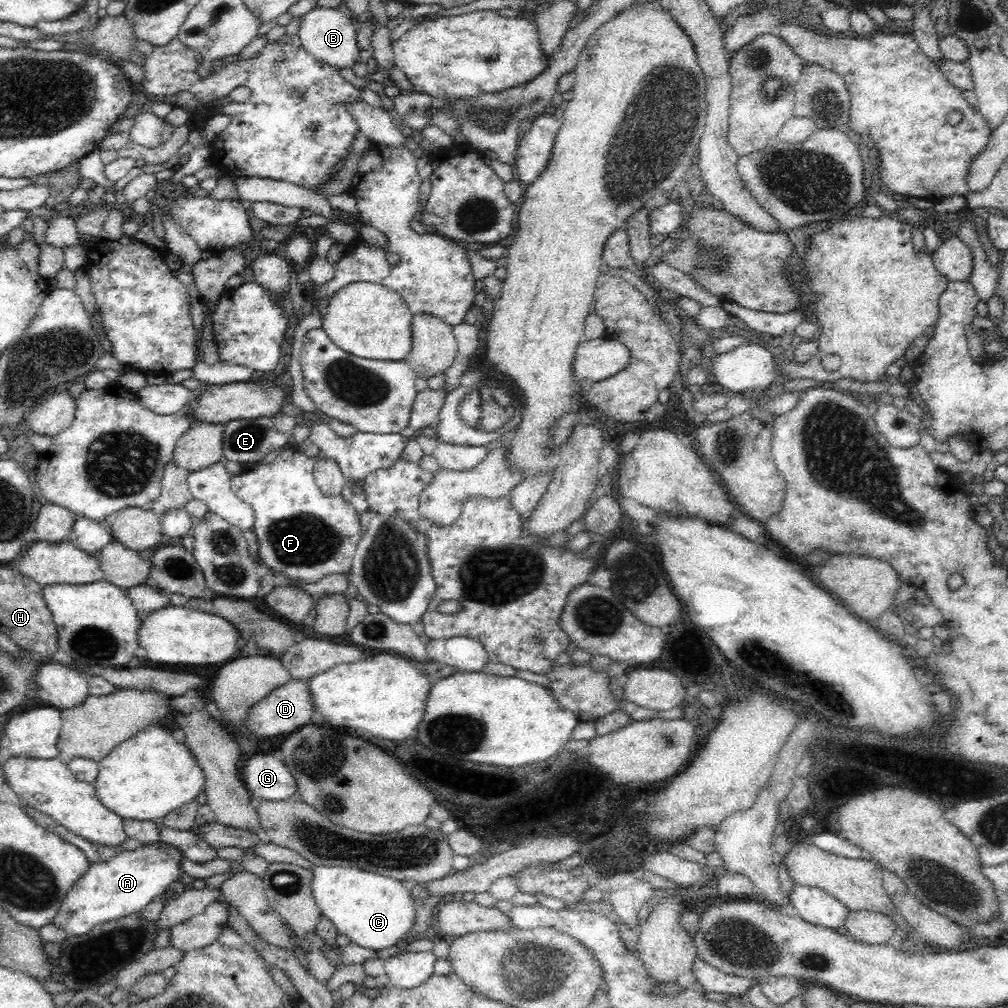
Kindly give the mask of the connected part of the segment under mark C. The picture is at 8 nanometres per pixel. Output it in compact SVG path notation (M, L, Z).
M316 865L312 866L309 871L311 872L311 889L316 906L324 917L334 923L339 934L346 934L354 944L374 950L388 948L393 944L399 945L398 940L412 926L414 901L410 897L411 891L408 883L356 867Z

